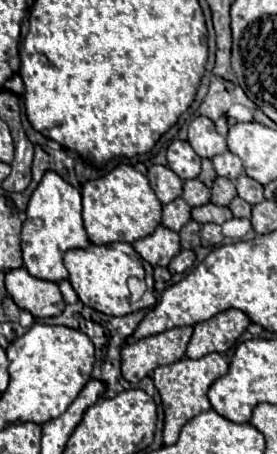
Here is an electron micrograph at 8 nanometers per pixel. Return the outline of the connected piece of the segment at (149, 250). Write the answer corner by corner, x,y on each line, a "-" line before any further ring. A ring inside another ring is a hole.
160,225
152,235
132,243
138,255
152,267
168,267
168,263
182,251
178,233

